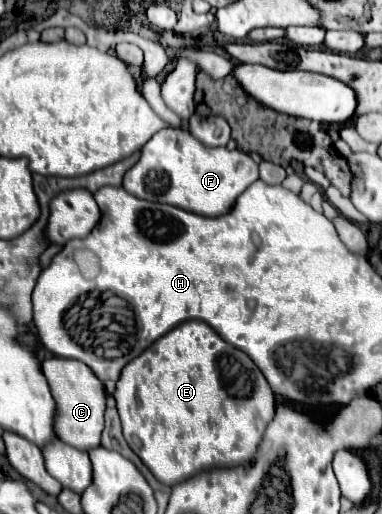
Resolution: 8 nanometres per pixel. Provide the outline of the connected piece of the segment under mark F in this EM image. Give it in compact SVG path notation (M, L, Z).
M163 129L141 147L141 157L125 173L123 187L139 199L175 205L205 217L219 217L229 213L241 191L257 179L259 165L247 153L207 147L185 129Z

